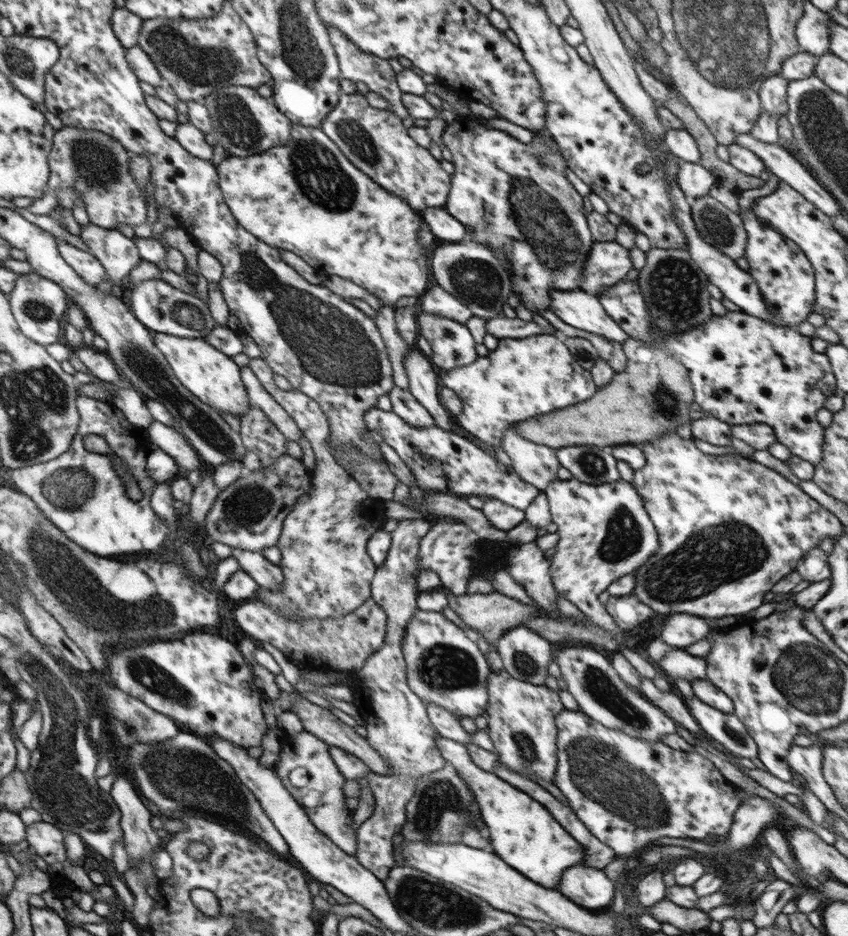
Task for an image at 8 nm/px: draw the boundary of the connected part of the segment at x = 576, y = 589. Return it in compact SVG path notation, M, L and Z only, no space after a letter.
M557 478L543 493L549 503L552 522L558 526L556 554L549 560L554 588L592 619L592 623L615 638L620 653L641 676L655 680L658 674L654 666L636 652L624 648L626 632L614 623L598 601L598 595L607 590L612 582L627 574L636 575L636 571L660 549L658 534L640 496L623 479L593 486L574 478Z

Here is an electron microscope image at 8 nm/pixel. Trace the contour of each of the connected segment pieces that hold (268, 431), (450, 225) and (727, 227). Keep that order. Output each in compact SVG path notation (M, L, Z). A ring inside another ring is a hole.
M252 405L239 419L241 439L246 449L242 460L245 471L271 465L282 455L286 455L286 438L259 407Z
M445 208L424 209L422 217L435 238L439 238L444 243L455 243L469 239L465 225L454 218Z
M709 194L689 199L700 238L736 261L745 256L747 232L739 212L726 208Z

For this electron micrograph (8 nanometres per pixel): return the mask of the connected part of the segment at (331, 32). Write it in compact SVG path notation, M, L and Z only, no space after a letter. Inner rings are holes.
M328 26L327 29L330 42L339 62L342 77L354 83L363 82L366 84L371 92L383 98L385 108L388 108L386 104L389 102L389 110L396 114L398 118L410 117L410 113L405 109L401 99L402 92L397 84L397 74L391 68L388 59L380 59L360 51L352 41L348 41L348 37L342 31L336 29L336 26Z

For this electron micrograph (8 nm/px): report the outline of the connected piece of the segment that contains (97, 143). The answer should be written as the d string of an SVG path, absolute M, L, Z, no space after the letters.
M63 126L55 133L48 186L52 192L56 189L78 191L87 204L91 224L110 230L119 230L122 225L138 226L146 222L146 200L128 172L128 160L130 154L120 140L98 130Z

